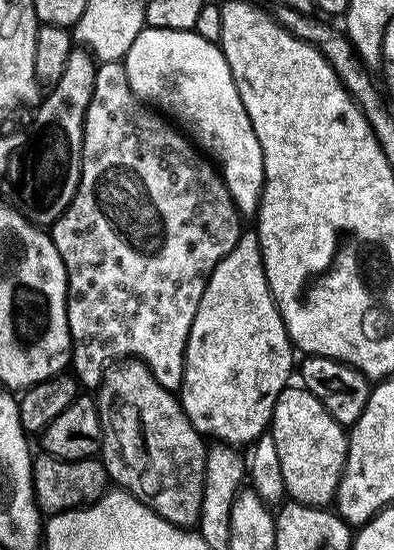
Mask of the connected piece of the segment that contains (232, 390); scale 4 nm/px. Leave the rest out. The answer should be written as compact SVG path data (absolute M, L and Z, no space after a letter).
M246 232L239 233L238 243L234 245L232 252L228 252L228 256L224 256L224 260L220 260L220 264L216 264L216 268L207 278L204 296L200 296L200 308L196 308L196 320L192 320L192 328L188 332L186 355L184 356L184 376L182 377L182 385L180 387L180 401L182 403L182 411L185 412L190 425L207 439L215 438L218 441L215 443L225 444L230 448L243 448L242 446L246 445L246 447L249 447L257 442L263 434L267 433L276 400L280 396L280 392L285 390L291 381L290 373L293 370L295 373L296 358L294 362L294 354L296 355L295 347L292 345L290 337L286 335L286 325L280 316L278 306L274 302L270 285L266 279L258 235L254 232L250 232L250 234L246 234Z

